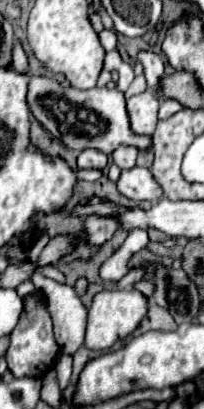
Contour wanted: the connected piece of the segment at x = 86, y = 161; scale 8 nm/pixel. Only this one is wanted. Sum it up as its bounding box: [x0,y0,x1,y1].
[77,149,107,169]

